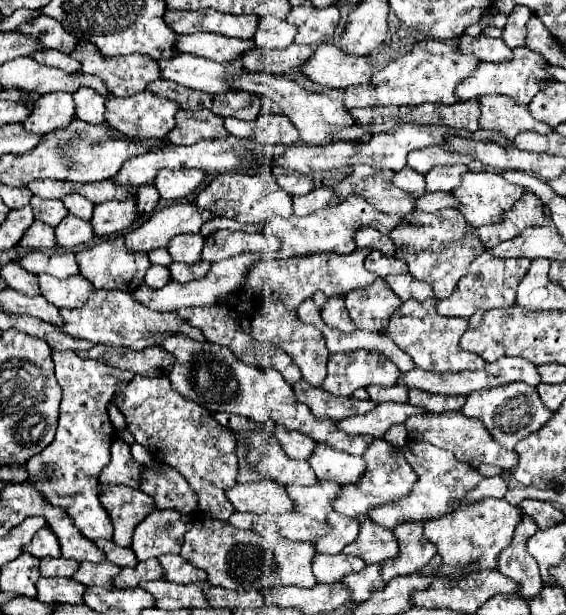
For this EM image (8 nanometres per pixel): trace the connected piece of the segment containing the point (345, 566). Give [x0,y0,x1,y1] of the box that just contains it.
[312,553,366,583]

